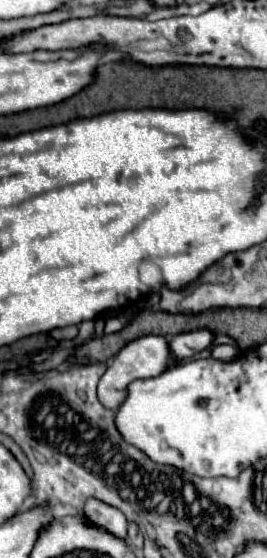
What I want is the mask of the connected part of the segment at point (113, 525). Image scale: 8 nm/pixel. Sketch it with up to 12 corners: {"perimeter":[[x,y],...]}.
{"perimeter":[[88,498],[84,516],[90,524],[126,538],[128,520],[118,508]]}

